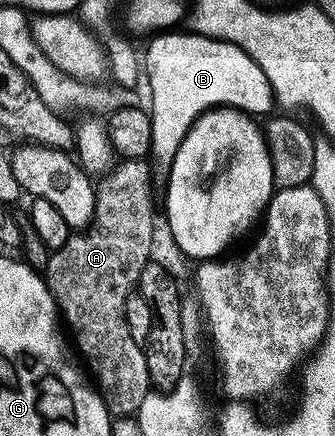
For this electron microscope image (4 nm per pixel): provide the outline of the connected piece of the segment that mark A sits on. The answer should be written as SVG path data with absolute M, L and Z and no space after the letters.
M121 161L104 178L105 182L99 183L96 191L96 218L91 226L83 232L73 233L66 248L51 255L46 273L48 290L56 301L56 308L70 334L72 329L75 349L86 366L88 361L87 369L100 391L100 397L109 414L116 420L136 416L148 394L154 390L145 347L140 346L134 336L130 336L130 324L126 324L126 300L137 293L142 272L154 258L152 245L156 242L156 194L152 191L152 176L154 170L147 161Z

